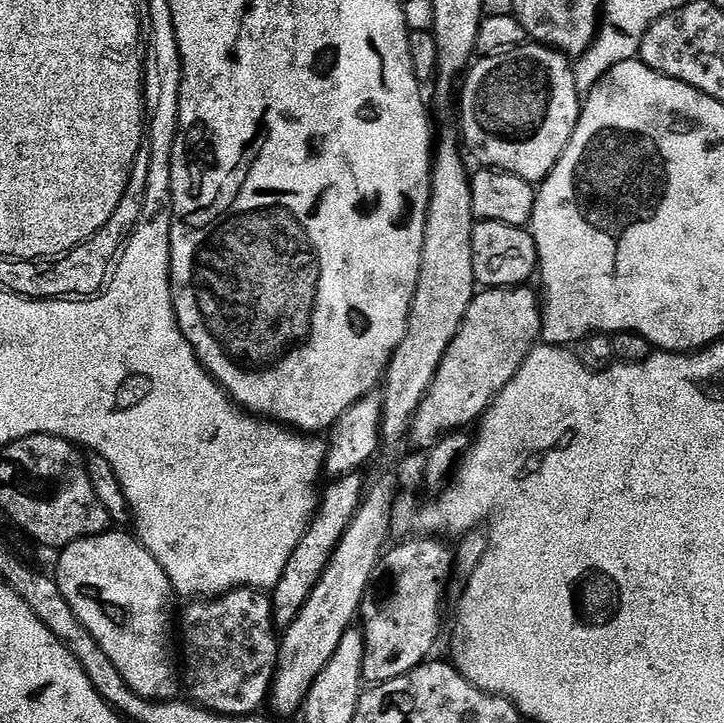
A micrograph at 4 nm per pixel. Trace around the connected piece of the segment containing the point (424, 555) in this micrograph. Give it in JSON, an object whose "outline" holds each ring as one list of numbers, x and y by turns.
{"outline":[[416,538,405,539,408,540,405,544,389,547,381,555,368,593,364,595,362,670,365,681,372,686,404,676,425,663,433,655,432,647,440,636,440,607,446,604,453,549,447,548,440,538,412,539]]}

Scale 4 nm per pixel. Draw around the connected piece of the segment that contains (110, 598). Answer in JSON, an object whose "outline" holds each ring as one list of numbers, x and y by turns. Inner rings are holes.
{"outline":[[109,530,100,533,99,536,87,536,73,544,67,544,59,553,60,561,56,564,56,572,54,571,54,579,58,587,62,590,62,598,66,598,66,602,70,602,70,606,74,610,74,614,78,618,78,622,82,622,82,626,86,626,86,630,94,638,94,642,98,642,98,646,102,646,102,650,106,654,106,658,110,658,110,662,114,662,114,666,118,670,118,674,130,686,130,690,134,690,142,698,153,702,163,702,166,700,177,699,179,690,182,688,182,676,178,671,178,660,172,657,172,644,174,648,174,612,172,616,172,596,174,597,174,589,170,578,166,578,166,574,162,570,162,566,158,566,158,562,154,562,154,558,147,550,140,545,140,541,135,535,124,533,124,530]]}

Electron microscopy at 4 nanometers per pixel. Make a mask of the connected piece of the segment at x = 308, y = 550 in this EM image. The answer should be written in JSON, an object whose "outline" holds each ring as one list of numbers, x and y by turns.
{"outline":[[353,474,335,477,331,481,332,485,325,492,323,489,315,516,309,519,308,529,304,531,298,546,294,546,294,554,290,554,290,562,286,562,282,570,282,578,278,578,278,582,270,590,272,622,277,629,289,628,294,618,302,614,302,606,306,606,310,594,314,594,314,586,318,586,318,578,322,578,338,542,342,542,342,534,346,534,360,501,364,499,366,480,361,476]]}

